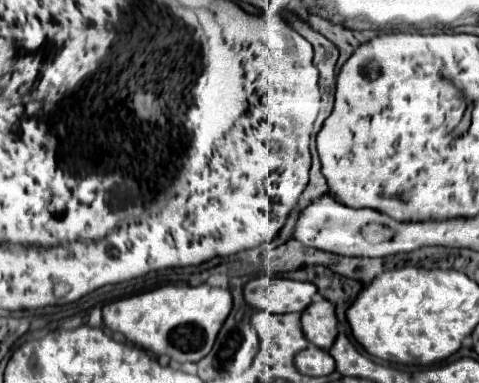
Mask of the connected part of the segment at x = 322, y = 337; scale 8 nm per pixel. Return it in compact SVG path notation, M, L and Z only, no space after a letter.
M320 299L310 303L300 317L304 337L320 349L330 349L336 339L336 313L334 305L328 299Z

